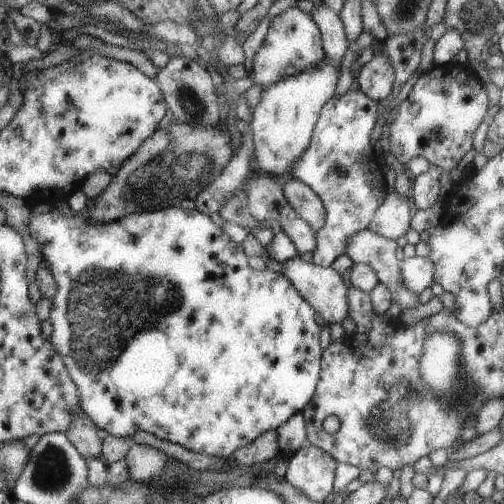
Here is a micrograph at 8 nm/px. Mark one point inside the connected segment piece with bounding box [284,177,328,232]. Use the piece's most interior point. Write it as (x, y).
(309, 206)

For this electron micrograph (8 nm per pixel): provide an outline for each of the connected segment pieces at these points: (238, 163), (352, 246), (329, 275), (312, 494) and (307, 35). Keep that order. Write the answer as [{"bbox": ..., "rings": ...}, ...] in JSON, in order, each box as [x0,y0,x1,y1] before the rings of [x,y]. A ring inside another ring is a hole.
[{"bbox":[195,125,255,215],"rings":[[[247,125],[247,128],[247,132],[242,133],[237,152],[233,154],[228,166],[195,198],[196,209],[200,212],[206,215],[219,212],[227,198],[234,191],[241,190],[245,178],[254,169],[250,168],[249,164],[255,153],[253,132],[251,125]]]},{"bbox":[345,229,418,309],"rings":[[[370,229],[358,231],[349,240],[345,255],[354,263],[370,265],[393,294],[402,309],[418,307],[418,295],[406,288],[401,278],[401,255],[395,240],[383,237]]]},{"bbox":[281,255,350,324],"rings":[[[300,255],[283,263],[281,273],[287,276],[288,280],[294,284],[297,291],[318,311],[325,322],[332,324],[341,322],[350,312],[349,287],[346,276],[330,267],[315,265],[306,262]]]},{"bbox":[285,443,337,503],"rings":[[[306,443],[289,458],[285,479],[317,503],[333,494],[337,460],[318,445]]]},{"bbox":[252,7,325,90],"rings":[[[290,7],[274,16],[269,24],[263,45],[256,53],[252,72],[254,84],[263,85],[263,90],[273,85],[277,80],[285,79],[288,75],[296,75],[299,72],[316,67],[324,62],[325,47],[322,40],[321,28],[311,14]]]}]

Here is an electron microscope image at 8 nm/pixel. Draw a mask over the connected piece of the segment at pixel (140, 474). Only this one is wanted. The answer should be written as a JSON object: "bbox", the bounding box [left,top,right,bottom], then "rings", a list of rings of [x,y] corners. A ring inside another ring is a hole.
{"bbox":[126,443,170,482],"rings":[[[136,443],[132,445],[126,458],[131,480],[148,482],[160,477],[170,462],[169,456],[146,445]]]}

